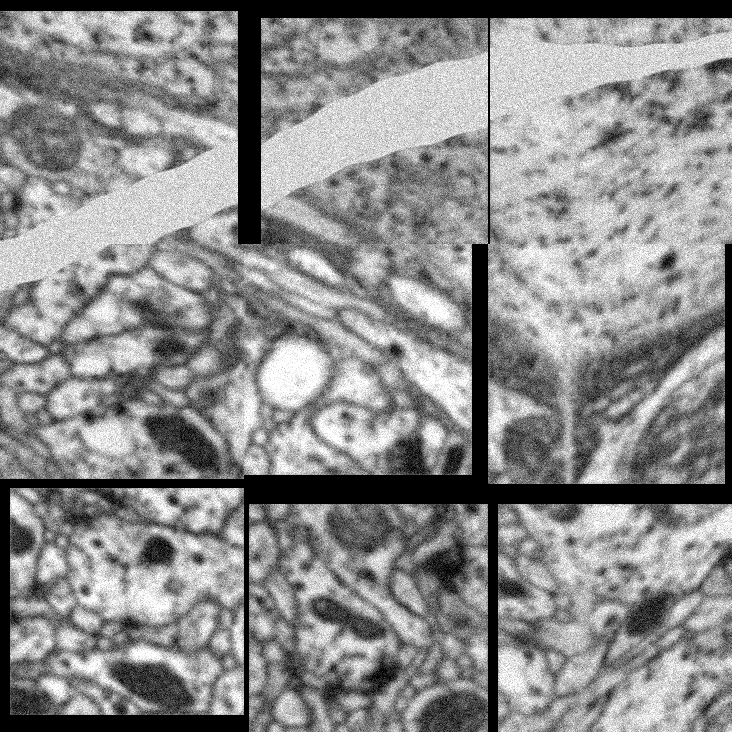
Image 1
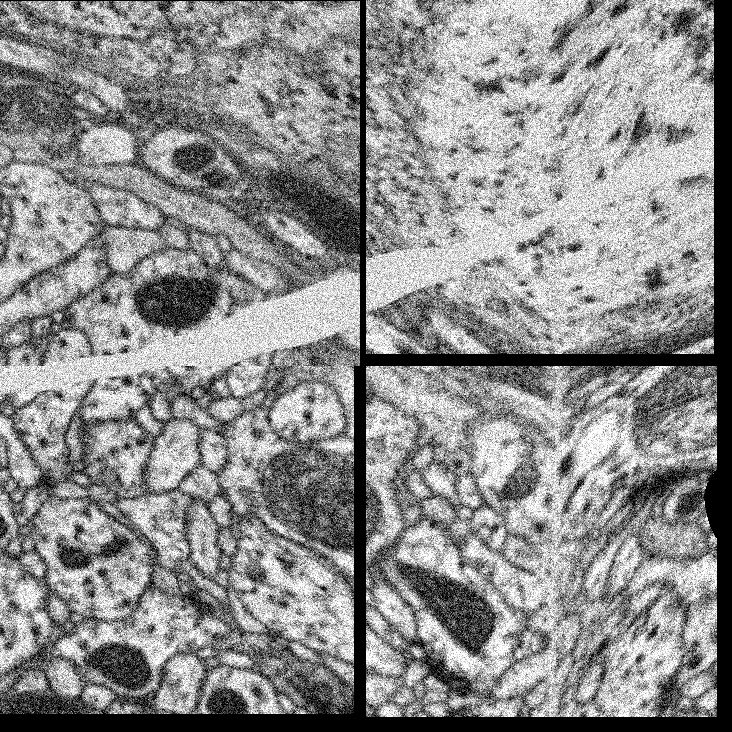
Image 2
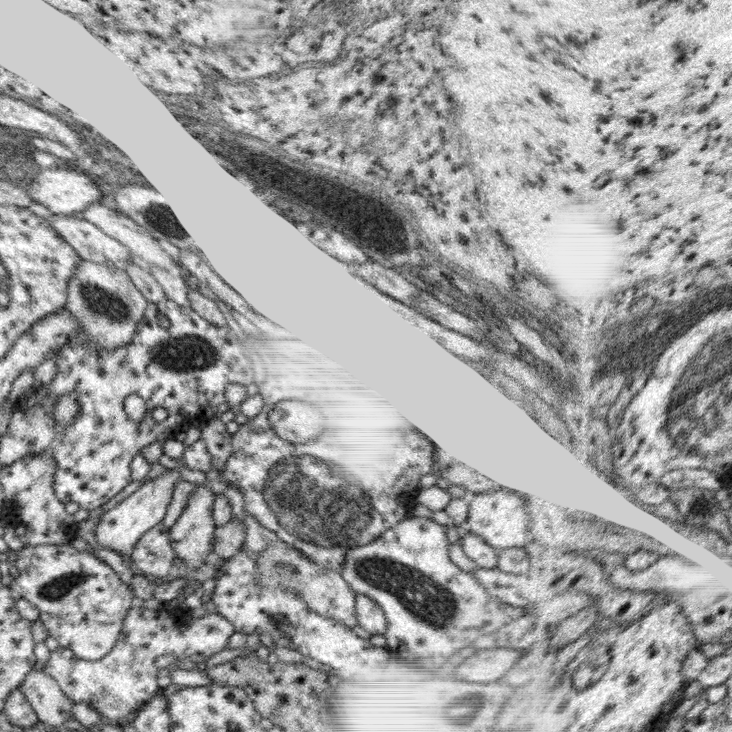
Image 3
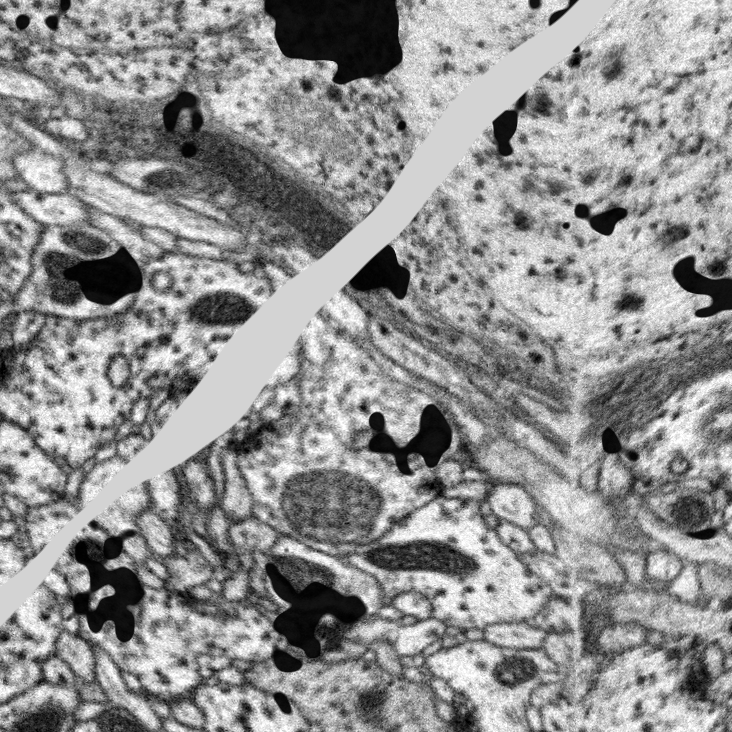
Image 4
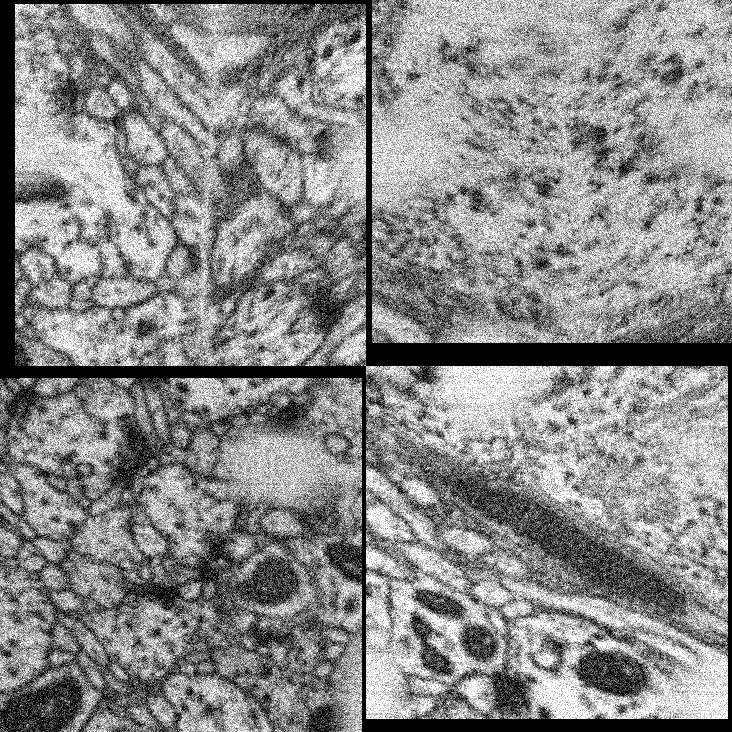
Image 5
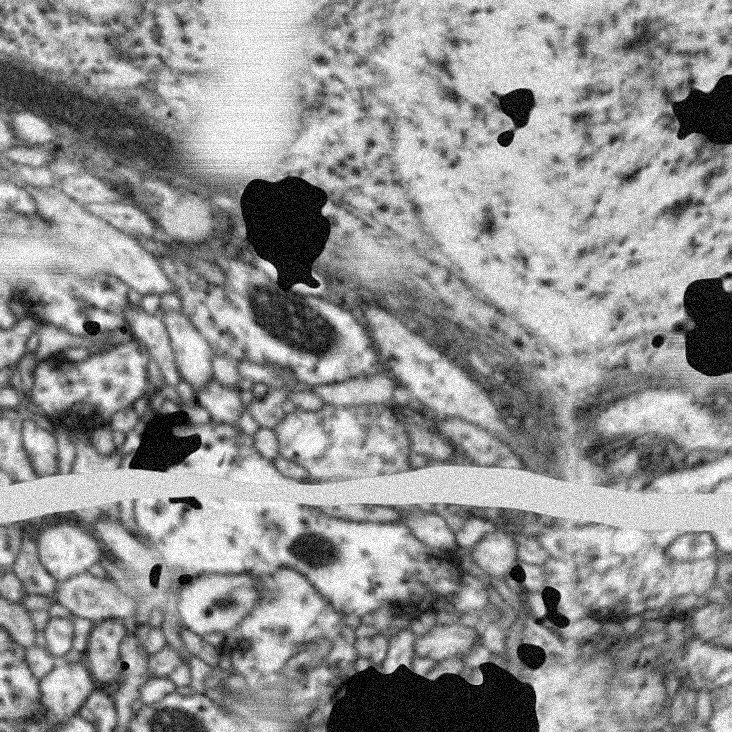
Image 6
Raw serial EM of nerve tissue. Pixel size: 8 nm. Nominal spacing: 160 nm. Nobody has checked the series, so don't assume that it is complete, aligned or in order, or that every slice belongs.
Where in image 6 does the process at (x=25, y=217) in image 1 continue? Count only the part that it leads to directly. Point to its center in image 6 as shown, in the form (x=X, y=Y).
(x=7, y=197)

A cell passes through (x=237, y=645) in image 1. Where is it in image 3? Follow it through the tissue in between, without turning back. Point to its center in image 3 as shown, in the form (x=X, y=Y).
(x=193, y=532)

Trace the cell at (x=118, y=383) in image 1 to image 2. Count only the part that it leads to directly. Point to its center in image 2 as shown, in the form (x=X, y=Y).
(x=43, y=422)

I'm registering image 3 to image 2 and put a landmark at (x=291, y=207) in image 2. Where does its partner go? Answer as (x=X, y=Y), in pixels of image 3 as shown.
(x=334, y=213)

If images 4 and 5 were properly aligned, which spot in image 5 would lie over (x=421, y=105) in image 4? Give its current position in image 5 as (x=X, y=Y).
(x=429, y=102)

